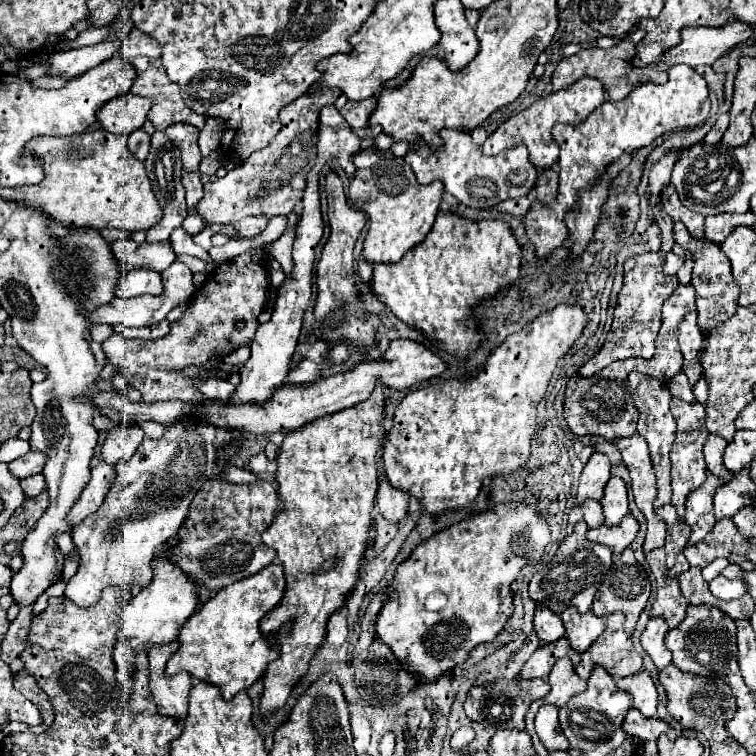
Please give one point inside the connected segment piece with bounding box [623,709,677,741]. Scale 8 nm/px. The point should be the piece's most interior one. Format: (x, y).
(635, 724)

